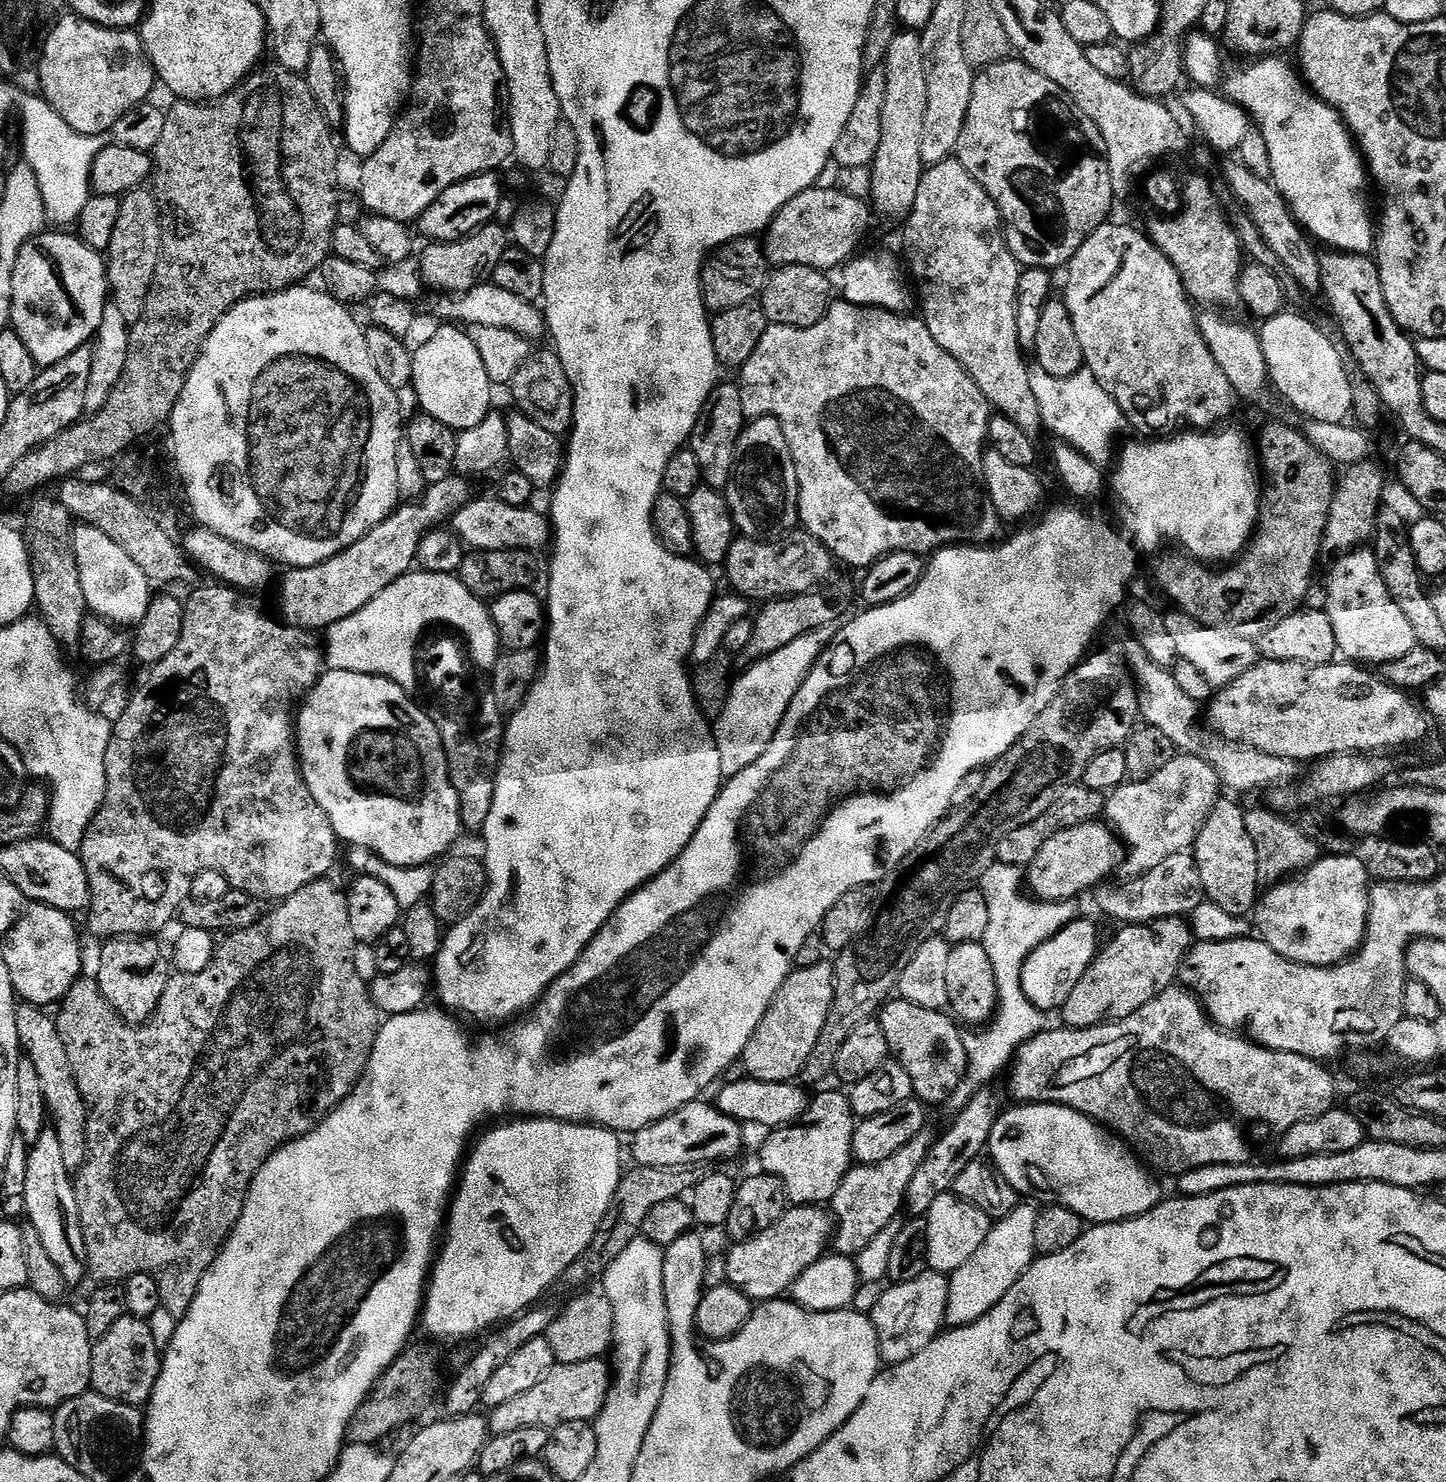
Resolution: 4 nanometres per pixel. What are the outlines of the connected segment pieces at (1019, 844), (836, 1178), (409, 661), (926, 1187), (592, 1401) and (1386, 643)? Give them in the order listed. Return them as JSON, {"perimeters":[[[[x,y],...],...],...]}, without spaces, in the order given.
{"perimeters":[[[[1068,782],[1048,802],[1048,809],[1045,812],[1037,811],[1035,818],[1026,822],[1026,826],[1009,828],[995,841],[995,859],[999,863],[1009,864],[1021,870],[1027,869],[1028,864],[1034,862],[1034,854],[1040,849],[1042,842],[1046,842],[1046,838],[1054,838],[1058,830],[1070,830],[1070,826],[1093,823],[1104,811],[1106,796],[1103,792],[1090,790],[1082,782]]],[[[820,1092],[813,1095],[808,1102],[808,1109],[804,1111],[795,1124],[781,1126],[769,1131],[760,1148],[759,1171],[765,1176],[777,1176],[784,1187],[785,1197],[796,1206],[824,1206],[832,1199],[838,1186],[844,1180],[848,1169],[853,1167],[852,1139],[858,1123],[848,1097],[840,1092]]],[[[416,570],[407,572],[402,578],[386,586],[386,590],[378,594],[378,598],[362,606],[362,610],[350,614],[350,618],[342,618],[342,622],[326,629],[328,644],[326,640],[322,648],[324,663],[331,670],[385,676],[390,682],[402,686],[404,692],[415,693],[418,688],[416,643],[419,642],[424,627],[436,623],[449,624],[464,635],[467,655],[477,669],[491,669],[497,656],[501,655],[500,639],[496,634],[489,605],[466,590],[459,575]]],[[[981,1090],[974,1094],[969,1104],[952,1116],[952,1125],[941,1136],[932,1141],[932,1148],[926,1154],[922,1166],[918,1166],[918,1174],[910,1178],[910,1186],[904,1191],[904,1208],[912,1218],[927,1217],[930,1206],[934,1206],[937,1198],[949,1195],[954,1182],[970,1162],[981,1159],[992,1139],[992,1127],[998,1115],[996,1096],[991,1090]]],[[[599,1359],[557,1364],[548,1371],[546,1378],[542,1378],[542,1382],[538,1382],[538,1386],[533,1386],[526,1390],[526,1394],[518,1394],[518,1398],[505,1402],[503,1406],[493,1408],[487,1413],[489,1433],[492,1436],[501,1436],[514,1434],[514,1430],[522,1430],[526,1426],[551,1430],[559,1424],[595,1421],[606,1402],[610,1387],[610,1368],[604,1363],[603,1359]]],[[[1392,600],[1374,606],[1326,606],[1326,611],[1336,639],[1336,651],[1345,661],[1360,666],[1379,666],[1394,662],[1417,647],[1412,627]]]]}

